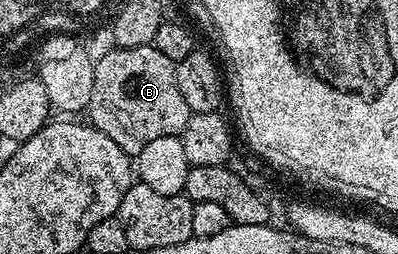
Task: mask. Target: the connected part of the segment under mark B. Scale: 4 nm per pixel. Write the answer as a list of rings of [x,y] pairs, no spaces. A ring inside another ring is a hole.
[[[151,44],[133,48],[113,47],[111,51],[94,64],[94,90],[90,90],[90,102],[86,109],[87,119],[92,127],[102,130],[106,138],[118,142],[118,146],[122,146],[122,150],[129,154],[140,153],[148,142],[156,138],[179,137],[186,130],[186,122],[193,112],[186,106],[186,98],[182,98],[182,90],[178,90],[174,61],[166,58],[162,50]]]

